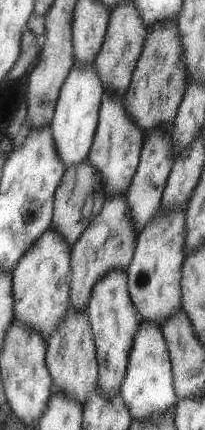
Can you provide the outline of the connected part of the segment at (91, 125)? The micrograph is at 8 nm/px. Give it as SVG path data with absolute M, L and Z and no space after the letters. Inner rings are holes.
M93 65L84 68L74 67L70 77L63 84L58 106L55 108L54 120L49 126L54 143L56 143L56 151L63 161L66 171L70 167L79 166L90 156L104 97L102 80L99 79L98 72L95 71Z

